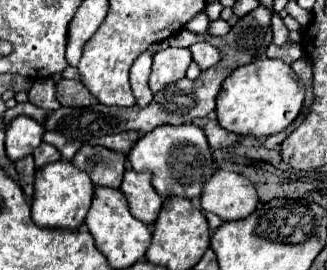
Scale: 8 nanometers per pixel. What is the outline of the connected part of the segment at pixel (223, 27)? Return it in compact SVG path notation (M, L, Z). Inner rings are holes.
M220 18L210 22L210 26L208 26L208 34L212 34L212 36L224 36L228 32L230 32L230 24L226 20L220 20Z

